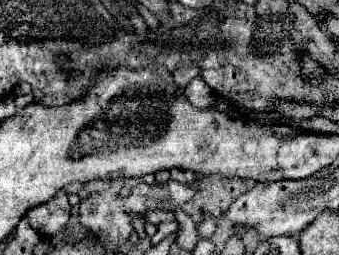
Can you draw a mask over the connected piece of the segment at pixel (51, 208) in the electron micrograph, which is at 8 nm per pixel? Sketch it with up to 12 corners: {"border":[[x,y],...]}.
{"border":[[63,190],[27,212],[43,236],[65,228],[71,206]]}

